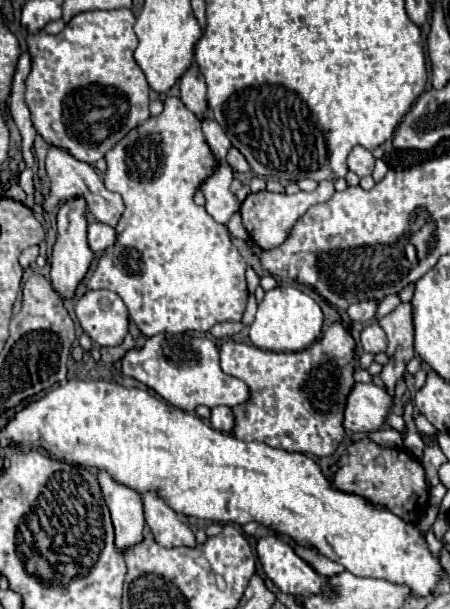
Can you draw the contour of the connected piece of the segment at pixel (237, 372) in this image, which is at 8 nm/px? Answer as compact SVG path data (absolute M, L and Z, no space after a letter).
M341 320L333 322L321 340L311 344L301 352L269 352L259 350L253 344L227 340L219 348L221 352L221 370L229 376L243 380L249 386L249 400L233 406L235 426L229 432L231 436L251 442L267 442L271 448L283 448L289 452L305 452L313 456L331 456L345 438L343 414L347 406L347 398L355 386L353 374L357 364L357 342L349 334L349 330L341 324Z

